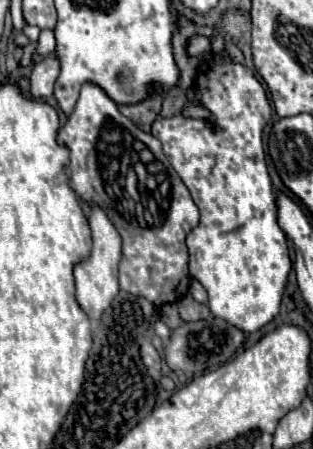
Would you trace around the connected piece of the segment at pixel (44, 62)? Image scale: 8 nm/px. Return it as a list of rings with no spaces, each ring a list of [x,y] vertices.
[[[57,55],[43,57],[31,71],[31,95],[37,99],[51,97],[59,69],[61,69],[61,65],[59,65]]]

